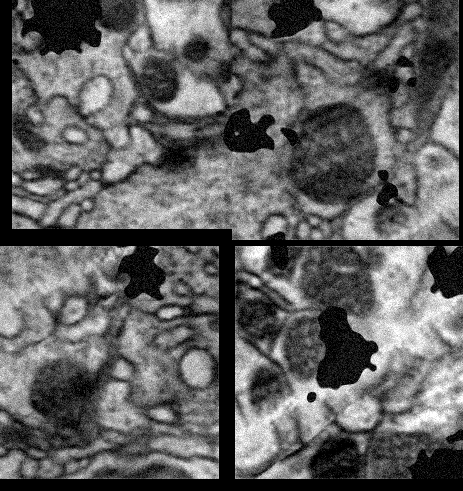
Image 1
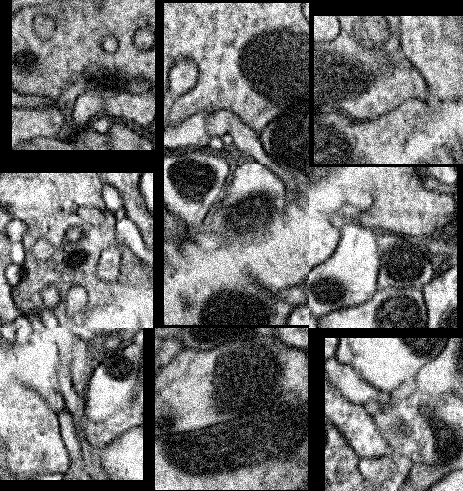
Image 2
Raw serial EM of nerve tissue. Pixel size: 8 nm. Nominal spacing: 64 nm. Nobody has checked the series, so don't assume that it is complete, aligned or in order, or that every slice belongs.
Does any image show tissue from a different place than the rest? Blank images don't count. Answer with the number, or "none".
none

